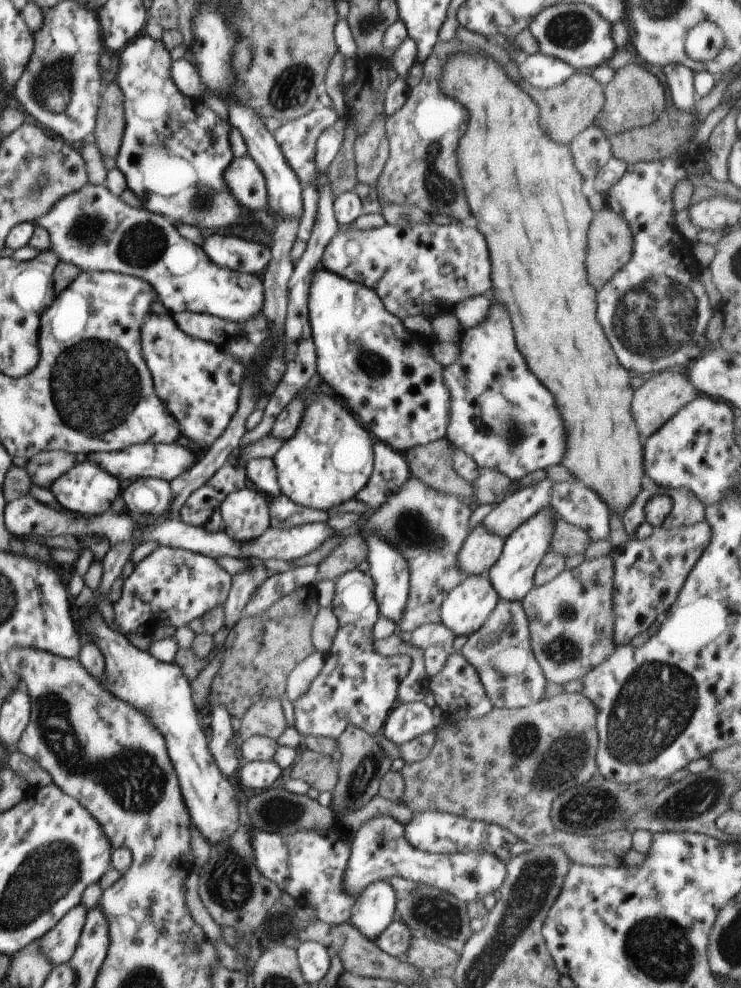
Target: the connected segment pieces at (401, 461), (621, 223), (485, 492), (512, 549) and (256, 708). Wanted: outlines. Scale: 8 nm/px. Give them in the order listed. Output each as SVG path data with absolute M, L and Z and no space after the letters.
M376 441L373 446L372 474L366 486L355 496L356 500L368 504L371 512L380 508L411 476L405 457L405 454L386 443Z
M610 206L595 213L593 223L588 231L588 248L592 250L594 256L588 256L586 270L588 270L588 280L590 284L600 290L615 272L618 272L633 255L633 232L630 230L628 221Z
M482 467L479 469L479 477L472 484L474 498L468 502L473 508L481 504L500 502L504 500L504 492L511 482L511 478L496 469Z
M549 505L527 518L514 529L514 532L511 532L505 538L500 558L486 572L500 599L522 601L526 594L532 590L532 587L535 586L534 575L536 569L542 557L551 548L555 524L559 518L557 512Z
M278 695L260 698L236 723L236 730L240 733L239 740L241 741L254 735L277 739L286 727L282 701Z

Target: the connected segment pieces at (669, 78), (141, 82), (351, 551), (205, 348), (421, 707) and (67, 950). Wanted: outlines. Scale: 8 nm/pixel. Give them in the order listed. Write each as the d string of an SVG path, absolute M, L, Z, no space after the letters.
M667 64L662 67L664 76L666 76L666 84L670 88L670 96L672 102L681 111L694 110L695 88L693 73L687 66L683 64Z
M149 35L137 36L120 51L116 82L124 94L125 131L117 156L117 167L127 180L127 188L140 199L142 208L198 227L206 235L235 232L243 225L240 208L223 182L223 170L234 158L230 149L230 122L219 118L201 100L189 99L174 84L170 76L169 50L160 39Z
M355 533L344 534L344 540L317 567L319 582L335 581L339 576L356 569L366 560L369 548L363 536Z
M168 312L144 317L141 345L157 395L179 422L182 436L197 443L196 451L202 454L218 440L238 410L242 365L215 344L187 335Z
M424 701L413 703L398 702L389 712L382 728L382 734L394 744L400 746L436 726L432 708Z
M85 904L69 910L42 938L39 951L55 966L68 963L75 953L87 915Z

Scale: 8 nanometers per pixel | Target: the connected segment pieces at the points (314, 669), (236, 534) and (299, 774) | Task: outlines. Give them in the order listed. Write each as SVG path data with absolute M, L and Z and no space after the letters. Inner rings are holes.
M315 651L291 670L285 686L285 693L290 702L295 703L308 692L311 682L324 666L325 657L321 652Z
M252 488L228 493L220 503L223 531L236 542L257 539L270 527L269 499Z
M310 749L305 750L300 756L300 760L292 767L291 778L302 779L309 786L315 788L320 793L329 790L331 793L336 788L338 782L339 768L336 768L331 755L317 753Z

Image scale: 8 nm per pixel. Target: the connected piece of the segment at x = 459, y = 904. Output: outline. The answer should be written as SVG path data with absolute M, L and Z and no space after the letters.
M420 884L406 898L395 904L396 919L401 920L411 930L413 937L426 936L436 942L450 947L458 954L462 952L468 937L472 934L469 924L467 902L457 896L438 890L430 885Z

